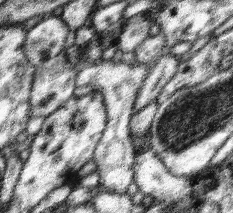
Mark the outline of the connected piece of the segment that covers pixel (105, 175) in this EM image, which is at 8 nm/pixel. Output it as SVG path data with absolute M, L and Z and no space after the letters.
M107 54L105 58L96 63L90 63L77 72L75 87L92 85L94 92L100 93L107 111L107 122L102 138L97 144L92 160L98 166L100 182L108 192L127 193L130 183L133 182L133 166L138 149L133 145L133 139L129 131L129 124L133 115L137 93L148 75L150 65L135 63L132 65L123 63Z

